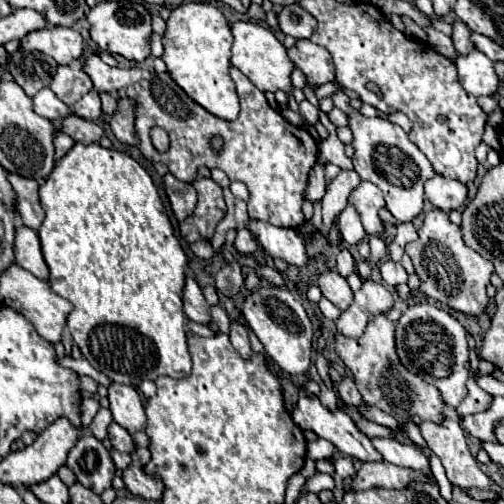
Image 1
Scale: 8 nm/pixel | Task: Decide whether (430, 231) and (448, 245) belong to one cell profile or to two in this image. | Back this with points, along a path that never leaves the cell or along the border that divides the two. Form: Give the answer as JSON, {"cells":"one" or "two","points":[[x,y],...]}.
{"cells":"one","points":[[439,236]]}

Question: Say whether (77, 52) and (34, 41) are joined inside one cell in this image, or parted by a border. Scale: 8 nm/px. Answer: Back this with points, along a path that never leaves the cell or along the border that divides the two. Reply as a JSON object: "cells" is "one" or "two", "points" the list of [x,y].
{"cells":"one","points":[[73,48],[60,51]]}

